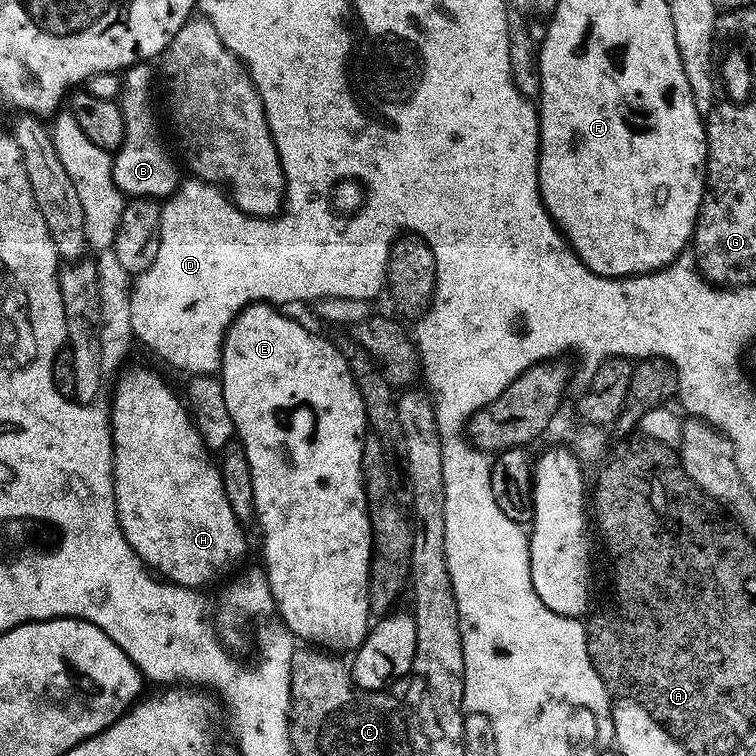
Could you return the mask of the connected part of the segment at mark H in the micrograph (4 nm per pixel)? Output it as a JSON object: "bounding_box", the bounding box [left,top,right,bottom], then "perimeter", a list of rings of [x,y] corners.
{"bounding_box":[110,368,248,589],"perimeter":[[[148,368],[126,372],[115,381],[116,393],[110,407],[112,481],[122,534],[153,573],[183,588],[203,589],[203,584],[212,584],[219,576],[227,577],[231,568],[241,567],[240,559],[248,552],[245,525],[230,508],[219,467],[208,457],[209,449],[204,447],[185,401],[180,401],[175,390]]]}

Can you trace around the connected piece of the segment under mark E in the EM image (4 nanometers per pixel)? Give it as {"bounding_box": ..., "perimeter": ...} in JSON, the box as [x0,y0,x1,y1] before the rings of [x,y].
{"bounding_box":[218,302,372,654],"perimeter":[[[253,302],[241,307],[238,315],[232,319],[228,332],[224,335],[224,347],[220,349],[220,370],[218,379],[221,382],[222,393],[226,398],[226,408],[233,419],[235,435],[244,448],[246,458],[250,462],[250,474],[254,482],[254,506],[260,524],[260,532],[264,535],[263,567],[268,574],[272,597],[276,599],[276,612],[283,627],[292,633],[297,641],[331,650],[336,654],[351,653],[359,648],[370,631],[370,609],[368,607],[368,583],[372,578],[372,527],[368,517],[368,503],[364,493],[364,471],[362,470],[362,454],[364,453],[364,438],[366,421],[362,398],[356,389],[352,371],[342,354],[336,349],[330,339],[323,340],[315,336],[308,328],[303,328],[296,320],[283,316],[283,311],[277,310],[271,304]]]}

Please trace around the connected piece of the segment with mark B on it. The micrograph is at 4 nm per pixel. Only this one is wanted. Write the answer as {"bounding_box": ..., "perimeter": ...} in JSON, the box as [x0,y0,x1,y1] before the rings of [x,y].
{"bounding_box":[112,62,182,198],"perimeter":[[[141,62],[139,64],[133,64],[131,68],[127,69],[123,73],[122,76],[122,87],[120,89],[120,94],[118,97],[118,103],[120,106],[120,109],[122,110],[122,114],[124,115],[124,140],[122,143],[120,143],[119,148],[115,149],[114,155],[112,156],[112,177],[114,178],[114,182],[118,186],[118,190],[122,193],[124,193],[125,197],[131,198],[131,197],[151,197],[151,198],[167,198],[172,195],[173,192],[176,191],[181,179],[182,179],[182,173],[179,172],[178,169],[176,169],[176,164],[174,161],[172,161],[172,156],[170,153],[167,152],[166,149],[164,149],[164,144],[162,141],[160,141],[160,128],[158,125],[156,125],[156,112],[154,109],[152,109],[152,76],[154,80],[154,72],[152,69],[152,72],[147,63]]]}

